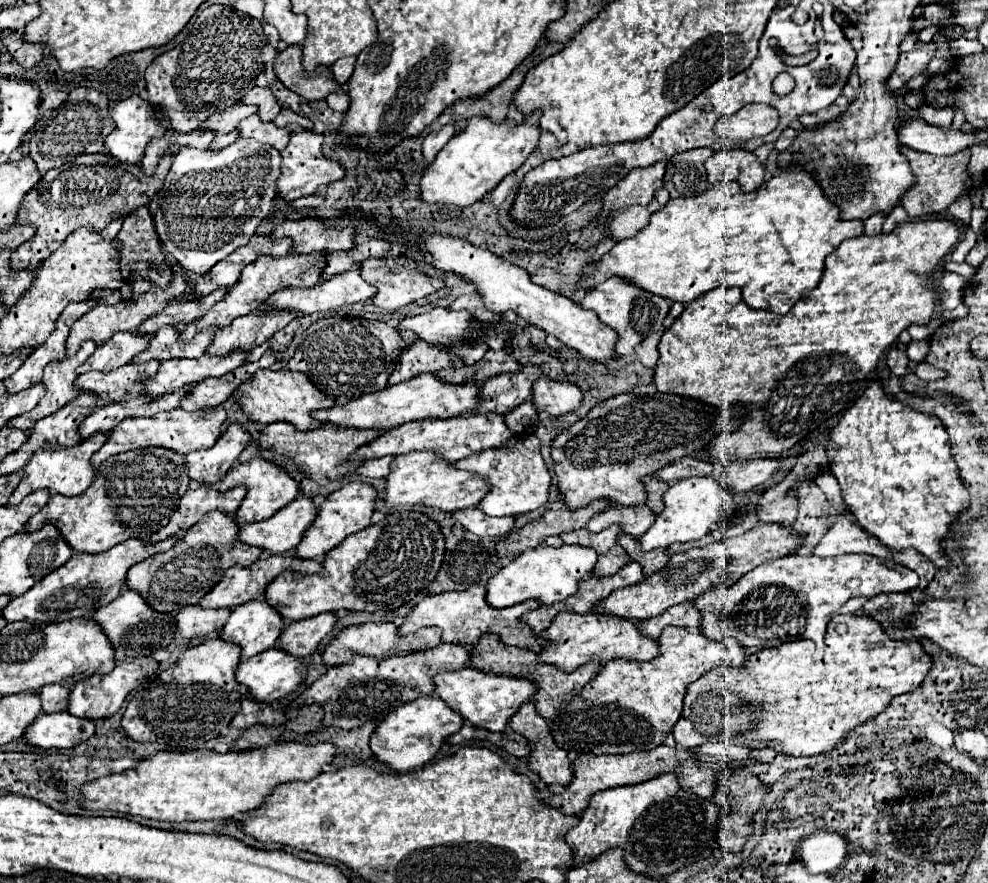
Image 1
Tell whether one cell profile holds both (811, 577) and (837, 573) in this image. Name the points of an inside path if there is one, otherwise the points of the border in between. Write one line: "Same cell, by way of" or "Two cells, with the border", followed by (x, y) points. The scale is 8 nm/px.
Same cell, by way of (824, 573)

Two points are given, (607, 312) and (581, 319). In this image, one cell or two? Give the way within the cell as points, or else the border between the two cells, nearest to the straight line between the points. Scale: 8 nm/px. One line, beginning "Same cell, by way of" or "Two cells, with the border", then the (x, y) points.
Two cells, with the border (580, 306), (595, 312), (600, 322), (613, 328), (618, 333), (617, 360)

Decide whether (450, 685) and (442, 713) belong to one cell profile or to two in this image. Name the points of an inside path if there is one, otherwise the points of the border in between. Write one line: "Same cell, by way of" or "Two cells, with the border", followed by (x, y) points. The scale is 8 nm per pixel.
Two cells, with the border (435, 694), (438, 695), (442, 700), (444, 700), (446, 704), (449, 704), (450, 708), (453, 708), (456, 712), (459, 712), (464, 717), (466, 724)

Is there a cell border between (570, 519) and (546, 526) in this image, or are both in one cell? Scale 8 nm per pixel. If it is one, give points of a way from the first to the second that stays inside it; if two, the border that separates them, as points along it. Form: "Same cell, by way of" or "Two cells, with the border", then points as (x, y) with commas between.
Same cell, by way of (558, 527)

